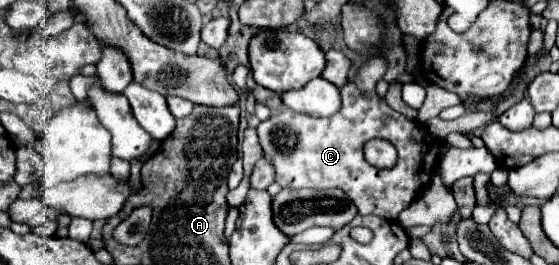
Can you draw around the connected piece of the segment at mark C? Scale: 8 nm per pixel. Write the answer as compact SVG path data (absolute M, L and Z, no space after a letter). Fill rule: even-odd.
M368 58L356 80L340 88L342 108L330 118L296 114L284 108L260 122L260 146L264 156L274 162L276 182L282 188L340 188L350 196L358 214L376 214L386 220L396 220L398 214L416 200L432 178L438 162L438 144L428 130L404 114L394 112L376 96L374 86L384 72L384 58ZM372 138L384 138L394 144L398 150L398 164L394 168L380 170L364 160L364 144Z

